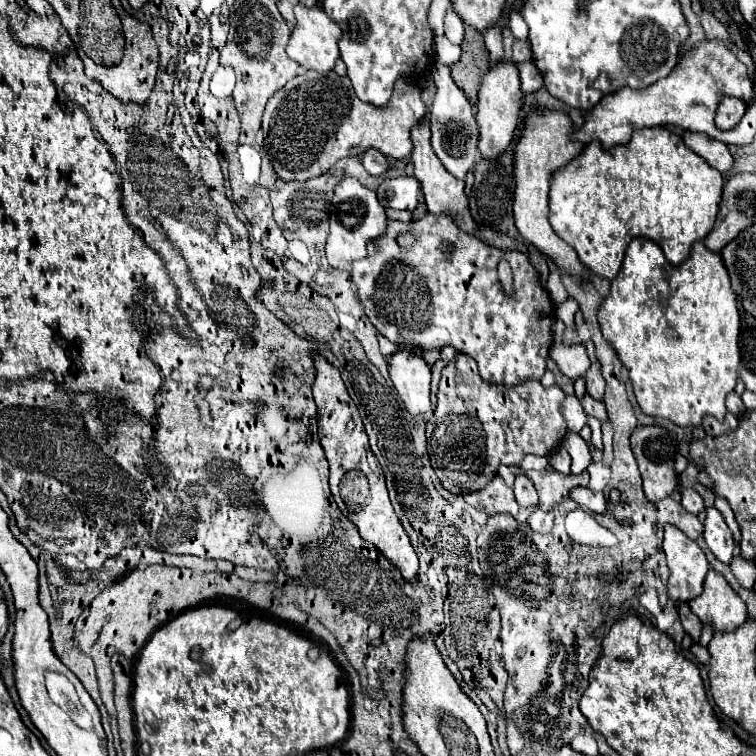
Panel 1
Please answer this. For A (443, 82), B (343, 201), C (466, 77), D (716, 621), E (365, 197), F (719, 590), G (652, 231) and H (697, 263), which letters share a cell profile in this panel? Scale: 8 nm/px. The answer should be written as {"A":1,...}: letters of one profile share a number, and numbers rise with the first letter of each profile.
{"A":1,"B":2,"C":3,"D":4,"E":2,"F":4,"G":5,"H":6}

